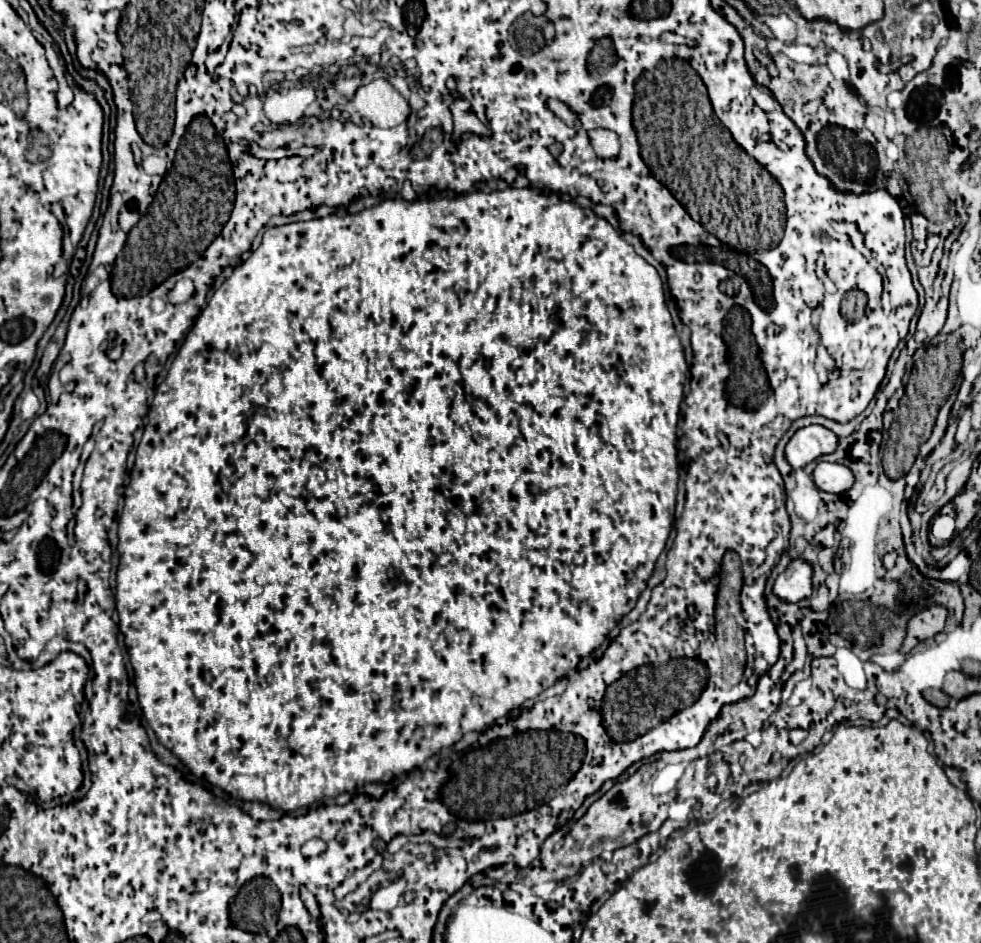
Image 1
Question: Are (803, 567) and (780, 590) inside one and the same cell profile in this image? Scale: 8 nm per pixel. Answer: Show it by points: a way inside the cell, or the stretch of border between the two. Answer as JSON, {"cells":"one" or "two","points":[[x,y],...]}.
{"cells":"one","points":[[793,580]]}

